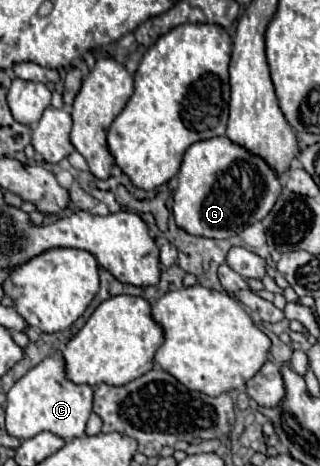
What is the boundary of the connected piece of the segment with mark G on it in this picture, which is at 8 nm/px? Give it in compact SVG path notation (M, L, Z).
M227 137L193 143L185 151L185 157L179 169L179 183L177 183L177 189L173 191L175 223L179 229L187 231L189 235L227 239L227 237L239 235L239 227L243 231L247 225L261 221L271 211L279 191L281 191L281 183L275 171L271 171L267 163L263 163L263 159L251 155L247 149L233 145Z

